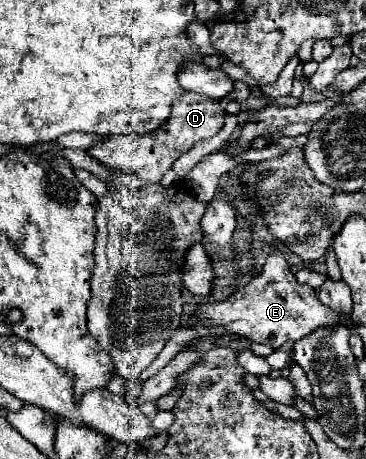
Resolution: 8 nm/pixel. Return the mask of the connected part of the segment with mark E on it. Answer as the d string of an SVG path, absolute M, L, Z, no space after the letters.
M279 247L271 249L265 267L245 287L241 287L225 301L201 305L197 315L209 325L221 325L227 329L227 333L241 335L255 343L271 345L273 349L279 349L289 341L295 343L297 339L313 333L319 327L343 325L343 319L339 319L339 315L335 315L331 307L323 307L323 303L319 303L317 291L313 287L299 285L295 281L295 275L291 273Z

